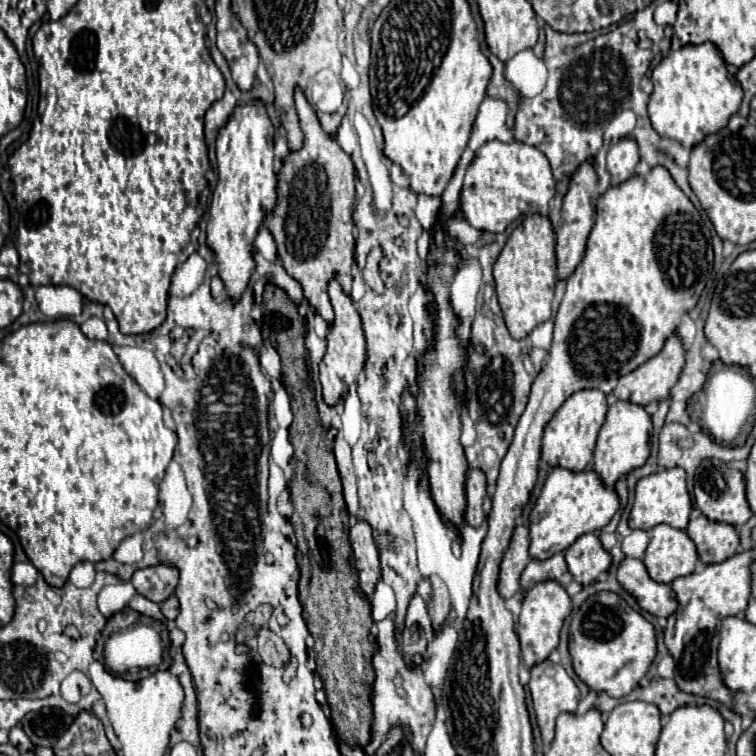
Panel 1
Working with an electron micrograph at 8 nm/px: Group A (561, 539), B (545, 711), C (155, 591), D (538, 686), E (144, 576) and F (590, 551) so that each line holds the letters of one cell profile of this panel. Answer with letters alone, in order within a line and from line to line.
A
B D
C E
F

